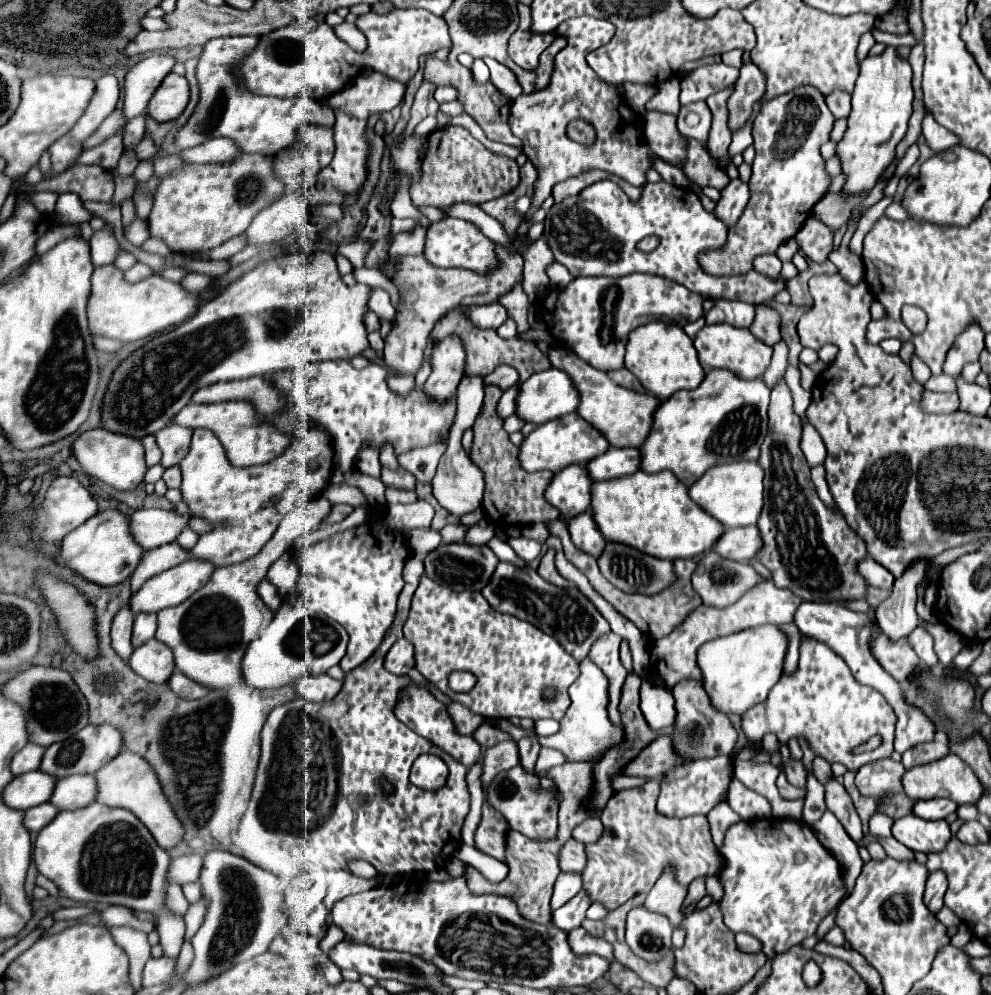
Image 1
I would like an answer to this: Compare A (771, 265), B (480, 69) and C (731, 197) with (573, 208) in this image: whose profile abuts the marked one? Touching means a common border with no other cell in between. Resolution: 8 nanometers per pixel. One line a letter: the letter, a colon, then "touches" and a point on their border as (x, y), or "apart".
A: touches (767, 276)
B: apart
C: touches (720, 218)

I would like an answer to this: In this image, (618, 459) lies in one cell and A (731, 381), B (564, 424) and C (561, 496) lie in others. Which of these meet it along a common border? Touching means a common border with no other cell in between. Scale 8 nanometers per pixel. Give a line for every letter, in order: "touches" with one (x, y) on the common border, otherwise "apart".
A: touches (639, 459)
B: touches (596, 456)
C: touches (587, 473)

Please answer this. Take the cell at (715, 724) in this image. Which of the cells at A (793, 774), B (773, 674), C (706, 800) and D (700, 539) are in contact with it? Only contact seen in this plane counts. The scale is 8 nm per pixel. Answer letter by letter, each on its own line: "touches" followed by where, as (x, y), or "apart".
A: apart
B: touches (710, 702)
C: touches (709, 757)
D: apart

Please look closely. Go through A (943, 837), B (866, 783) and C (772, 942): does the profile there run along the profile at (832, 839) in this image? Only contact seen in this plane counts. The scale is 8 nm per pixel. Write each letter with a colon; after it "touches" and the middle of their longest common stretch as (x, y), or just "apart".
A: apart
B: apart
C: touches (832, 855)

